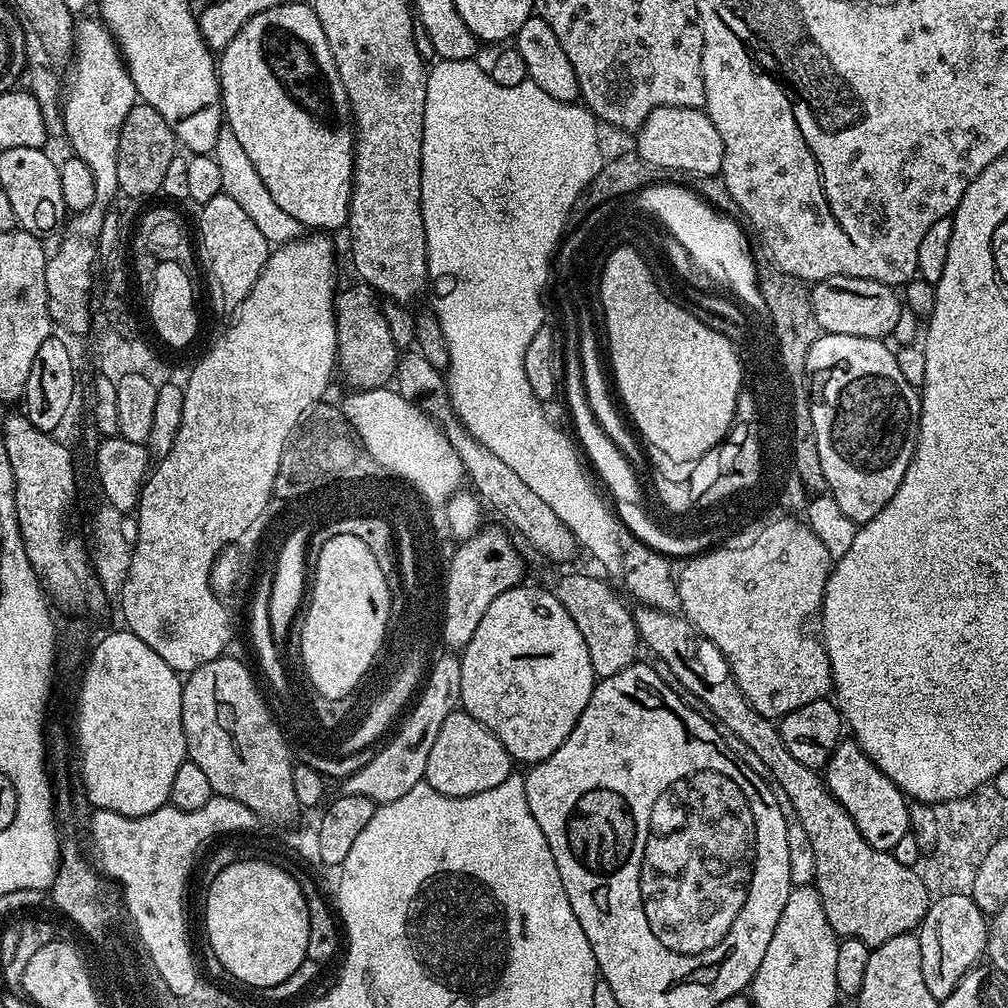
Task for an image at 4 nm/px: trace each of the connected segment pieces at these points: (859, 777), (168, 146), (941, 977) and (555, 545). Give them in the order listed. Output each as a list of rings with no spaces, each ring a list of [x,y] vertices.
[[[841,739],[832,751],[832,757],[822,775],[828,791],[846,810],[846,814],[850,814],[854,826],[858,826],[862,838],[866,838],[872,848],[891,852],[894,846],[898,846],[901,838],[909,835],[909,801],[900,791],[900,787],[890,778],[886,778],[886,774],[882,774],[882,770],[864,753],[855,739]]]
[[[137,102],[126,114],[126,122],[122,122],[122,134],[118,138],[118,186],[123,195],[128,196],[152,196],[160,192],[162,178],[166,175],[166,170],[170,162],[178,155],[178,141],[176,133],[168,124],[162,114],[154,106]]]
[[[962,893],[935,897],[919,926],[918,946],[922,950],[922,978],[926,981],[926,990],[930,990],[935,1000],[943,1002],[954,994],[965,974],[977,967],[980,959],[985,959],[988,951],[987,924],[971,895]]]
[[[449,418],[443,421],[442,427],[457,450],[459,467],[468,471],[468,480],[473,484],[471,487],[475,495],[487,507],[489,504],[517,537],[520,535],[534,551],[541,552],[548,560],[568,560],[578,552],[576,535],[568,530],[546,502],[542,502],[542,498],[538,498],[538,494],[534,494],[534,490],[530,490],[530,486],[526,486],[526,482],[522,482],[522,478],[518,478],[518,474],[514,474],[514,470],[510,470],[510,466],[506,466],[506,462],[502,462],[502,458],[482,446],[482,442],[473,438],[459,420]]]

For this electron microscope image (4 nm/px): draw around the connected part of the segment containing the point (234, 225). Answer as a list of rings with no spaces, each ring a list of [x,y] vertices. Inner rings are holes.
[[[225,194],[210,198],[210,202],[206,202],[199,212],[198,264],[200,260],[204,267],[204,276],[212,291],[212,304],[220,312],[235,313],[266,266],[270,255],[269,240],[254,226],[253,219],[237,202]]]

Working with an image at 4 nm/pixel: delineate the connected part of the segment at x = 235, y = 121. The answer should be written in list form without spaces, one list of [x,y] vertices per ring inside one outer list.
[[[290,2],[286,6],[274,6],[270,10],[262,10],[260,14],[254,14],[254,18],[250,18],[250,22],[246,22],[246,26],[242,26],[242,30],[238,30],[238,34],[218,56],[218,75],[220,77],[220,94],[224,102],[224,119],[226,126],[234,134],[234,137],[238,138],[238,142],[242,144],[242,148],[246,150],[247,157],[253,162],[253,170],[258,172],[262,182],[266,184],[266,188],[270,190],[270,195],[274,198],[274,201],[278,202],[278,206],[282,210],[286,210],[287,214],[290,214],[291,218],[296,218],[305,229],[308,230],[328,230],[324,228],[340,228],[343,229],[348,223],[348,203],[352,197],[352,158],[354,155],[354,125],[352,122],[352,109],[348,107],[348,95],[346,90],[342,86],[342,78],[338,74],[338,66],[334,66],[334,54],[330,54],[330,46],[326,42],[326,34],[322,34],[322,26],[318,22],[316,17],[315,7],[311,3],[308,4],[296,4],[296,2]]]

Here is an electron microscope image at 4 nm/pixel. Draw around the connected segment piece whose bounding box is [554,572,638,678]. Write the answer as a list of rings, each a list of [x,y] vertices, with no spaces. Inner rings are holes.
[[[572,572],[564,576],[554,587],[554,594],[558,602],[574,618],[574,626],[586,638],[586,646],[590,650],[590,662],[594,666],[597,677],[612,676],[618,670],[630,666],[637,659],[636,623],[630,608],[616,597],[616,592],[604,580],[596,576],[587,576],[584,572]]]

